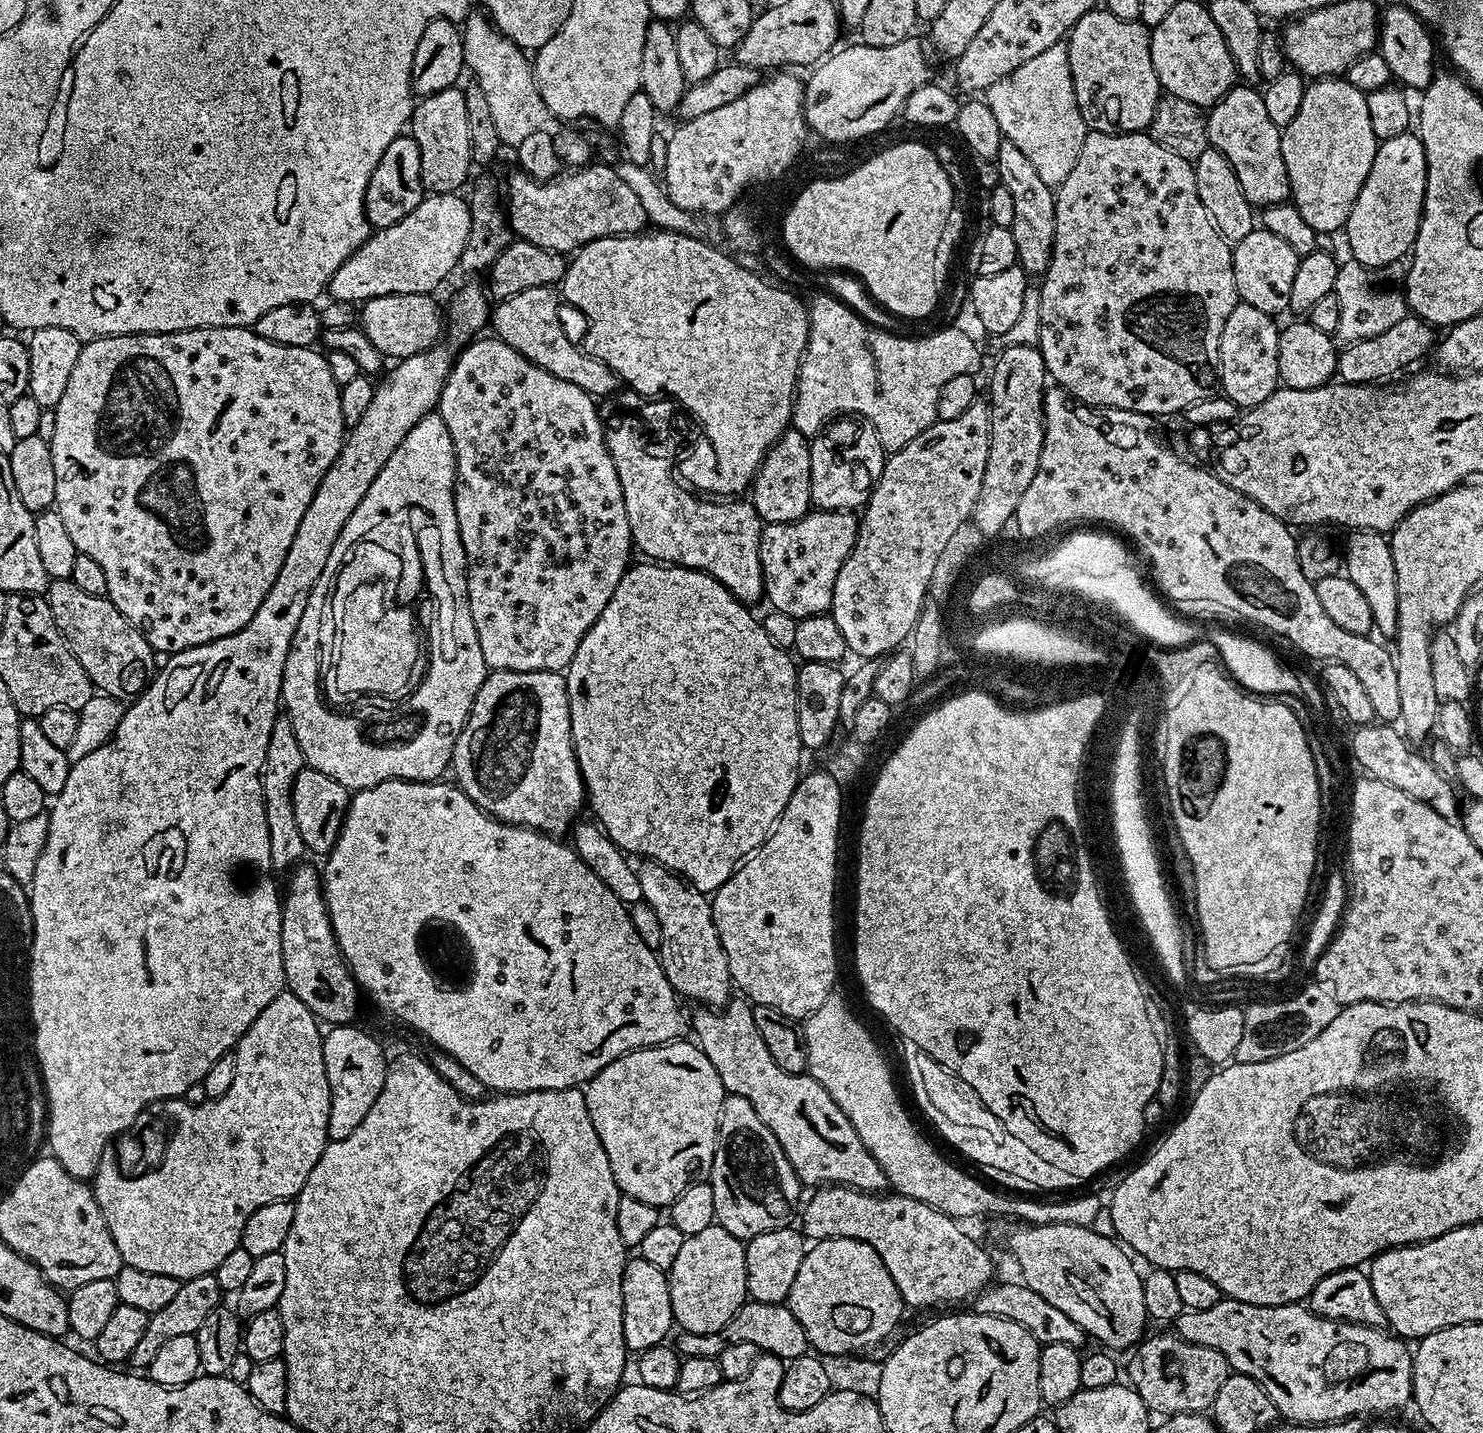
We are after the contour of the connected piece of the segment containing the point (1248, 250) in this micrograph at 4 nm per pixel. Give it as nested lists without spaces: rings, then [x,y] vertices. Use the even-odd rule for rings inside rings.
[[[1265,226],[1253,228],[1246,238],[1235,241],[1232,248],[1232,265],[1236,295],[1243,303],[1258,306],[1269,314],[1285,311],[1290,302],[1290,289],[1294,287],[1294,274],[1300,265],[1300,257],[1294,246]]]

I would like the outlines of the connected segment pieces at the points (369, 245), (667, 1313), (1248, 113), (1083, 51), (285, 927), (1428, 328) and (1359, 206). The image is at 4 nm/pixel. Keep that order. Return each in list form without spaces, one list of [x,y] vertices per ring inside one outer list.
[[[455,192],[425,195],[422,203],[402,222],[394,226],[377,228],[355,254],[346,260],[332,276],[326,289],[333,300],[363,302],[393,292],[414,294],[435,293],[435,288],[451,272],[457,271],[463,247],[471,232],[469,201]]]
[[[633,1258],[625,1263],[622,1274],[622,1334],[629,1353],[642,1353],[668,1340],[668,1331],[674,1328],[669,1279],[669,1273],[658,1270],[658,1266],[651,1262]]]
[[[1234,86],[1217,104],[1211,105],[1207,113],[1208,143],[1215,146],[1234,166],[1242,194],[1254,206],[1281,205],[1289,199],[1288,171],[1282,158],[1280,137],[1282,130],[1270,122],[1270,113],[1266,111],[1266,102],[1254,87],[1240,88]]]
[[[1107,10],[1087,12],[1066,37],[1068,65],[1076,91],[1076,101],[1082,118],[1093,132],[1111,132],[1114,126],[1120,132],[1143,132],[1151,129],[1156,107],[1162,99],[1162,89],[1154,62],[1150,58],[1150,30],[1139,19],[1123,20]]]
[[[301,862],[291,869],[287,873],[286,879],[288,881],[283,881],[282,884],[282,907],[280,909],[280,917],[282,918],[282,958],[284,959],[284,983],[286,985],[287,991],[293,992],[302,1002],[306,1002],[308,1009],[314,1013],[319,1021],[323,1023],[335,1026],[338,1024],[348,1024],[353,1023],[357,1018],[355,1017],[358,1012],[358,1006],[360,1000],[362,1001],[362,993],[359,984],[357,984],[356,979],[353,978],[352,972],[348,969],[348,965],[344,963],[344,957],[340,954],[340,947],[338,942],[334,938],[334,930],[332,929],[332,923],[328,917],[328,904],[324,900],[324,886],[322,883],[322,876],[319,871],[316,872],[314,869],[308,865],[308,862]]]
[[[1405,314],[1401,320],[1394,322],[1390,330],[1382,330],[1374,338],[1359,340],[1347,345],[1339,353],[1337,361],[1338,376],[1345,384],[1376,384],[1384,382],[1387,376],[1400,372],[1403,368],[1411,366],[1415,360],[1420,360],[1424,355],[1433,351],[1438,340],[1438,332],[1428,321],[1420,319],[1415,314]]]
[[[1415,131],[1398,134],[1398,138],[1379,141],[1374,166],[1348,215],[1346,233],[1352,247],[1351,259],[1363,268],[1387,269],[1387,264],[1409,255],[1420,220],[1424,217],[1424,195],[1427,192],[1427,158],[1423,142]]]

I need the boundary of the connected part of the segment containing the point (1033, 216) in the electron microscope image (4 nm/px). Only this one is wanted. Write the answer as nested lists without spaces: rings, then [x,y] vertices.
[[[1013,144],[1003,145],[999,164],[1001,176],[999,179],[1002,185],[1010,190],[1014,200],[1014,220],[1011,230],[1014,234],[1014,246],[1018,246],[1016,259],[1019,267],[1023,268],[1029,277],[1043,277],[1052,261],[1052,247],[1056,237],[1056,193],[1049,184],[1038,178],[1038,170],[1034,170],[1030,158],[1026,158],[1022,150],[1018,150]]]

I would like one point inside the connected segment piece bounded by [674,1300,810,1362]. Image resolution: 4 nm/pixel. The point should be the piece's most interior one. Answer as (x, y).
(772, 1327)

